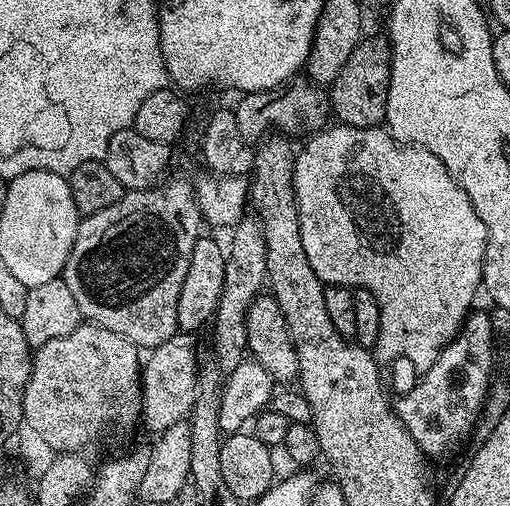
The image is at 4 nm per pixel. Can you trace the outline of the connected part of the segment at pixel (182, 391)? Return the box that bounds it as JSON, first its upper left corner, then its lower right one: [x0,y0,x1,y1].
[141,334,200,434]

